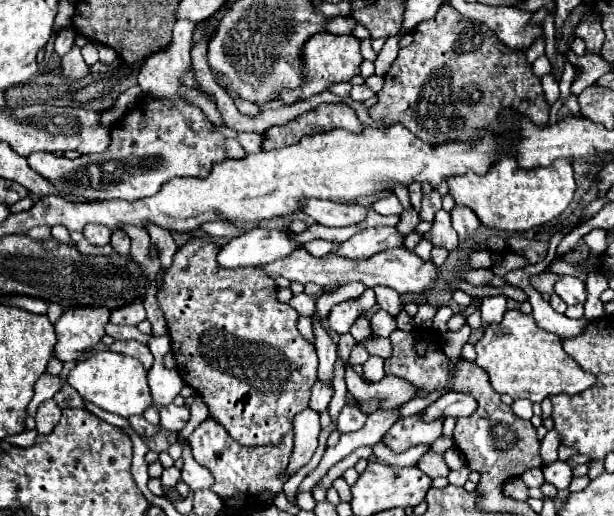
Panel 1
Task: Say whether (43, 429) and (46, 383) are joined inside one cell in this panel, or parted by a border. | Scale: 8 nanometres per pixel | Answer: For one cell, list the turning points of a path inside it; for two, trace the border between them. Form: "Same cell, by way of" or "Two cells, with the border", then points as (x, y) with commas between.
Two cells, with the border (35, 418), (38, 412), (38, 407), (42, 403), (44, 403), (44, 401), (49, 401), (50, 399), (53, 399)

